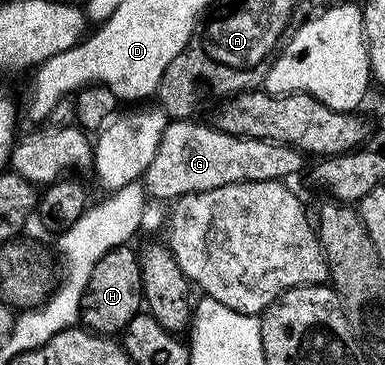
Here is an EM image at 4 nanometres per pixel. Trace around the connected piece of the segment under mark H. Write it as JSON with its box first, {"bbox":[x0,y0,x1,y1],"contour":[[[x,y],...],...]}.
{"bbox":[79,245,145,337],"contour":[[[126,245],[109,249],[97,261],[80,303],[79,318],[86,330],[94,331],[97,335],[115,337],[127,328],[129,321],[133,321],[135,315],[140,314],[145,303],[143,282],[141,281],[139,256],[136,248],[132,247]]]}

